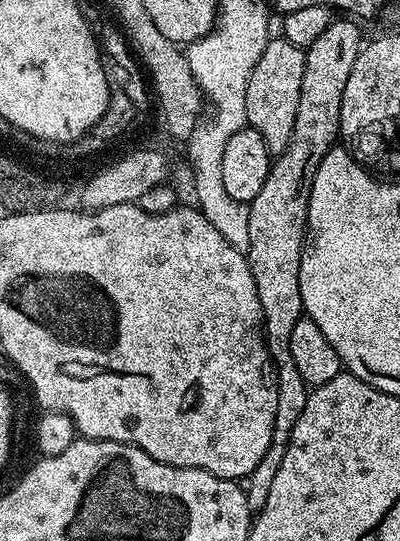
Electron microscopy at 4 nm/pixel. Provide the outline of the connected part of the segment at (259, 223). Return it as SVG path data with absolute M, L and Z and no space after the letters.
M338 17L312 41L310 47L305 48L304 81L300 81L300 105L296 105L296 125L292 125L292 141L271 162L268 181L260 193L250 204L248 213L248 249L244 252L250 261L252 281L256 281L256 293L260 297L262 310L262 334L266 340L266 348L270 359L274 362L274 375L278 378L278 400L276 401L276 425L272 429L272 445L268 445L264 457L260 457L260 465L252 469L244 483L246 500L251 512L257 513L268 501L268 489L272 489L272 477L276 477L280 469L280 461L284 461L284 449L290 440L292 429L304 413L304 405L308 394L308 385L304 377L300 377L300 369L296 369L296 361L292 361L290 342L292 329L296 321L304 318L302 298L300 297L300 265L302 264L302 249L306 245L306 218L308 217L308 201L312 193L312 181L316 177L316 169L320 169L320 161L330 152L330 148L339 142L340 105L344 101L344 85L348 85L348 73L352 73L352 65L356 61L359 51L364 46L364 38L358 32L353 18Z

